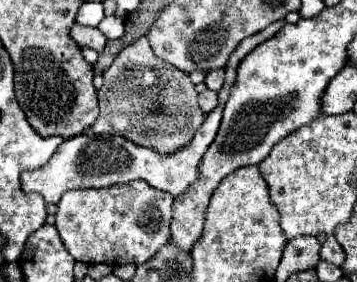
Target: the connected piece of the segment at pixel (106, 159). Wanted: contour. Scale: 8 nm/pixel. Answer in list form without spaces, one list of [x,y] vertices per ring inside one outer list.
[[[275,21],[271,23],[267,29],[259,31],[253,37],[243,39],[243,43],[239,43],[239,47],[233,51],[227,67],[225,67],[225,85],[219,91],[219,105],[205,117],[205,123],[199,127],[199,131],[195,133],[193,141],[183,147],[181,151],[177,151],[175,155],[157,155],[155,151],[147,149],[147,147],[139,147],[123,137],[111,137],[111,135],[77,135],[71,137],[67,141],[63,141],[55,155],[39,169],[35,171],[25,171],[21,175],[21,189],[23,191],[35,191],[41,193],[45,203],[59,203],[61,195],[71,191],[71,189],[103,189],[103,187],[111,187],[117,183],[129,183],[135,179],[143,179],[147,181],[151,187],[161,189],[171,193],[173,197],[181,195],[187,191],[187,187],[197,179],[197,165],[203,157],[203,153],[207,151],[207,147],[213,143],[219,123],[221,123],[221,113],[225,107],[227,97],[231,95],[231,89],[237,81],[237,67],[239,63],[245,59],[245,55],[249,55],[257,45],[261,45],[263,41],[271,39],[279,29],[283,29],[285,21]]]

